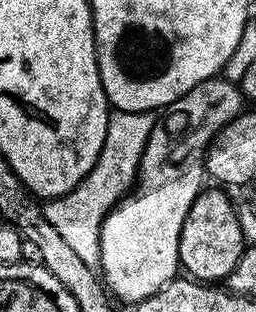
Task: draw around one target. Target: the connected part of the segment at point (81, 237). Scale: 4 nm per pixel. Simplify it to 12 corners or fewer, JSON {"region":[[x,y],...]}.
{"region":[[109,112],[94,167],[43,206],[93,267],[100,224],[131,190],[157,114]]}

